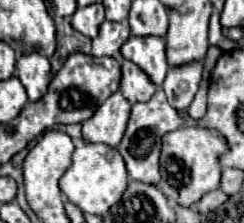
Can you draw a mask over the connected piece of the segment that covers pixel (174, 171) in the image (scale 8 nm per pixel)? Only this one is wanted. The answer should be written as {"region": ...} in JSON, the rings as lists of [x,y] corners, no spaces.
{"region":[[[182,127],[170,131],[162,137],[162,153],[160,153],[160,189],[162,193],[176,201],[182,207],[190,207],[208,191],[220,187],[220,163],[218,157],[228,149],[226,139],[214,131],[204,127]]]}

